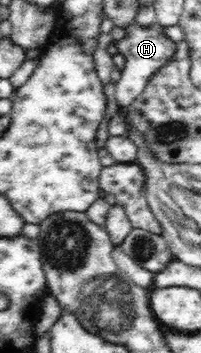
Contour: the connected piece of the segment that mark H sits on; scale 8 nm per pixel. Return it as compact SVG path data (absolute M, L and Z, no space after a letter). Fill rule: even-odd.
M136 22L124 26L124 30L127 37L124 37L121 41L113 40L112 43L117 46L118 53L123 54L126 62L124 62L124 68L121 70L119 82L115 88L116 104L120 106L130 106L146 88L148 81L152 78L152 75L161 67L167 64L167 62L174 56L176 52L177 43L168 39L164 33L162 33L163 26L154 22L150 26L142 26Z

